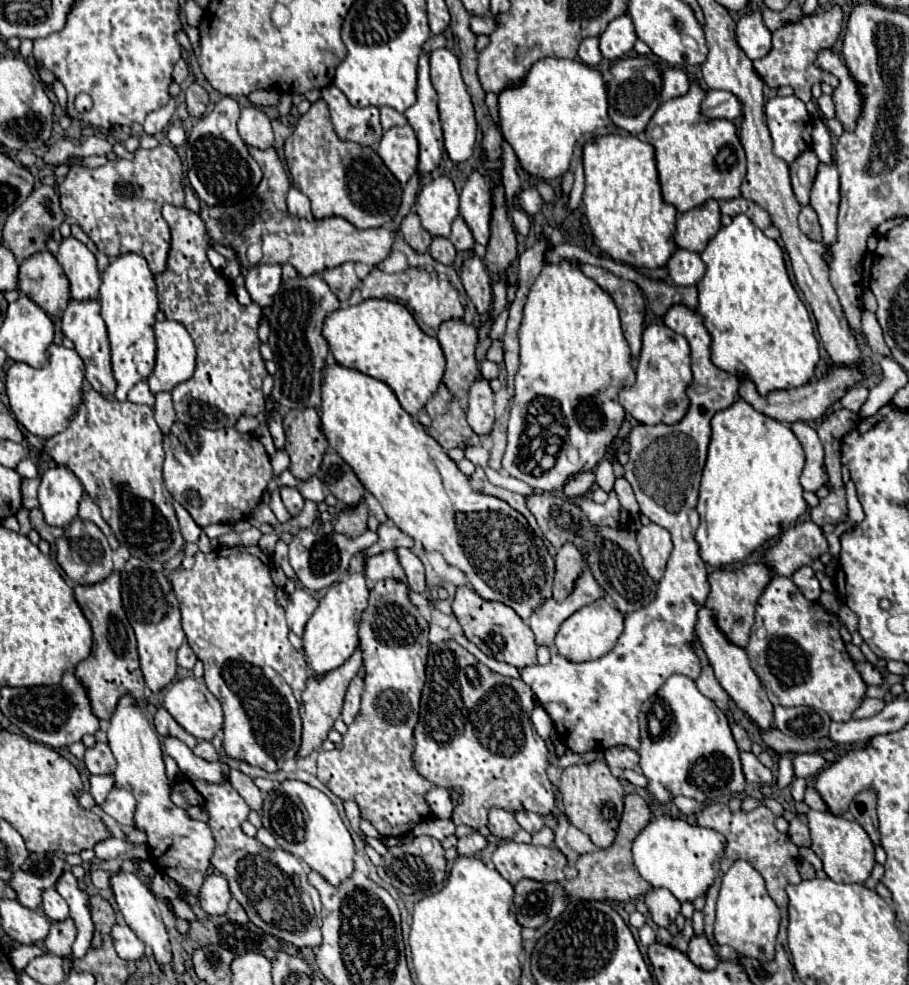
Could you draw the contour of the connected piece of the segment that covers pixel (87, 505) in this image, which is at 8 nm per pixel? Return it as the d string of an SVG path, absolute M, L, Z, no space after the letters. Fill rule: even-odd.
M85 494L83 500L81 500L81 504L79 504L79 518L95 522L95 524L105 532L105 534L111 534L111 528L109 528L109 524L103 520L97 502L93 502L93 498L91 498L89 494Z

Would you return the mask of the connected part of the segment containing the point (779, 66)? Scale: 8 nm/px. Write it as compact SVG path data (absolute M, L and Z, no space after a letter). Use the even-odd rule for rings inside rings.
M837 4L829 6L821 14L809 14L797 24L787 24L787 26L775 30L771 52L765 58L755 60L753 66L761 74L765 84L769 84L771 88L791 86L795 90L797 98L801 98L803 102L809 102L813 84L837 86L837 78L833 74L825 72L823 68L819 68L815 64L815 60L817 60L819 50L833 48L833 44L837 42L837 38L841 34L841 28L843 28L843 8L837 6Z

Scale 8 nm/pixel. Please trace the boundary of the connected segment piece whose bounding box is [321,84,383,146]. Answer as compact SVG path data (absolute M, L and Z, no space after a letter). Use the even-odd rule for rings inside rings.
M333 84L321 90L321 98L329 104L331 122L341 140L353 140L363 146L377 146L383 134L379 122L379 108L351 106L345 94Z

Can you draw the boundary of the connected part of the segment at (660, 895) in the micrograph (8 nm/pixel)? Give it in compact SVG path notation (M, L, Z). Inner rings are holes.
M651 890L645 894L645 904L651 910L651 918L659 928L667 928L679 914L681 904L669 890Z

